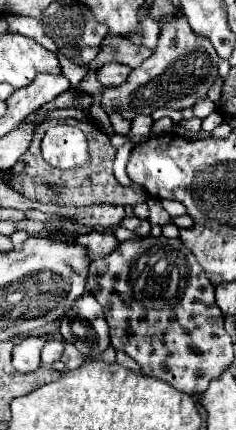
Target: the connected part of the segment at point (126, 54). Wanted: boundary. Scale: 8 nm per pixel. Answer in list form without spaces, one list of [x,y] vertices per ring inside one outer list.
[[[107,34],[107,38],[99,46],[99,54],[97,54],[95,62],[97,62],[97,68],[101,68],[109,62],[119,62],[129,68],[137,68],[151,54],[153,54],[153,50],[149,50],[145,46],[135,46],[133,42],[129,42],[125,38]]]

